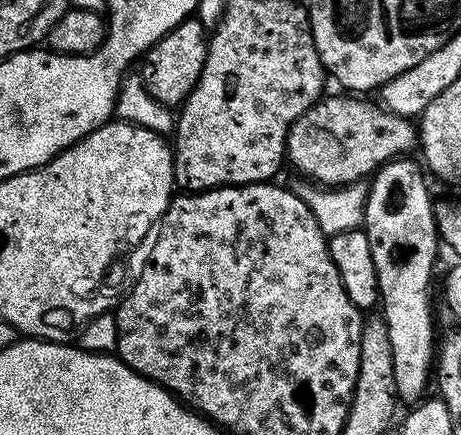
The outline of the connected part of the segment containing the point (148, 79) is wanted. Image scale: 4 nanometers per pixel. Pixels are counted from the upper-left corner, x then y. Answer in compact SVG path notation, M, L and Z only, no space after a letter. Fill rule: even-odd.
M197 17L184 19L174 31L169 31L158 43L149 48L140 60L139 74L147 93L151 93L155 101L170 109L184 103L203 73L208 52L207 27L205 31L204 25Z

